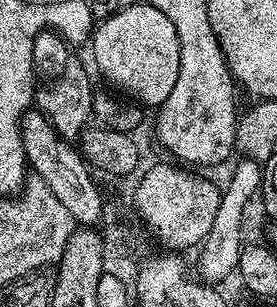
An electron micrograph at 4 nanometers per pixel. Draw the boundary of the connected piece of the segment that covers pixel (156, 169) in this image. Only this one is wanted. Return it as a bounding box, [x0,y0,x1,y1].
[135,163,222,252]

